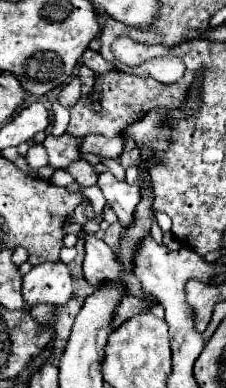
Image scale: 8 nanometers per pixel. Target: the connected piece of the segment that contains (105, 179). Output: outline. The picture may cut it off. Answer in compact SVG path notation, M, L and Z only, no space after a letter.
M111 171L101 173L97 185L101 187L107 205L115 211L115 215L121 219L121 225L127 229L135 223L135 207L141 201L141 187L139 183L127 183L117 181Z

